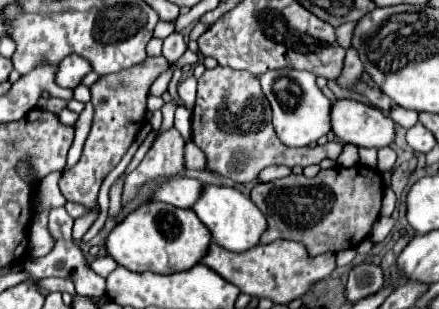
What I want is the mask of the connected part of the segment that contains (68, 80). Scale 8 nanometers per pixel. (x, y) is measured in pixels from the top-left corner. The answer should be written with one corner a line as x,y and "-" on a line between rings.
67,56
61,60
59,64
59,72
57,72
57,84
63,88
77,88
81,84
81,80
91,72
91,64
89,60
85,60
83,56

